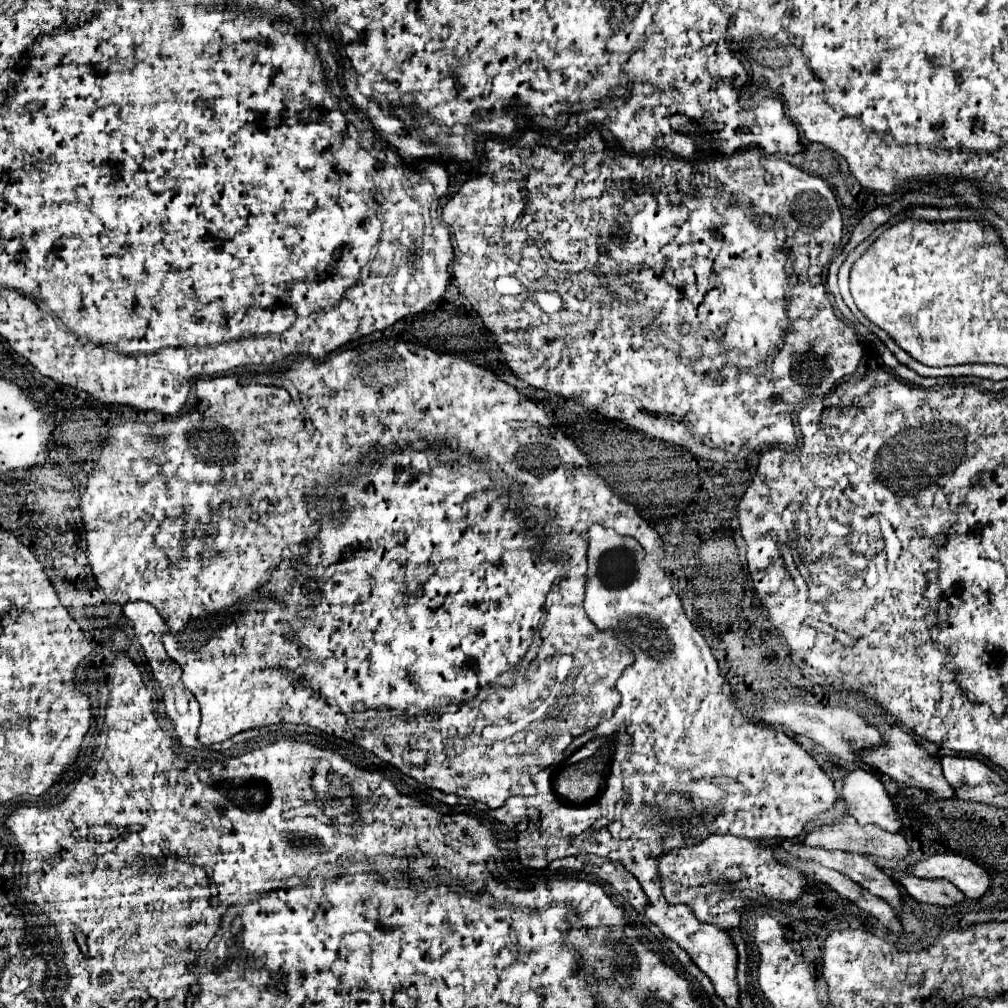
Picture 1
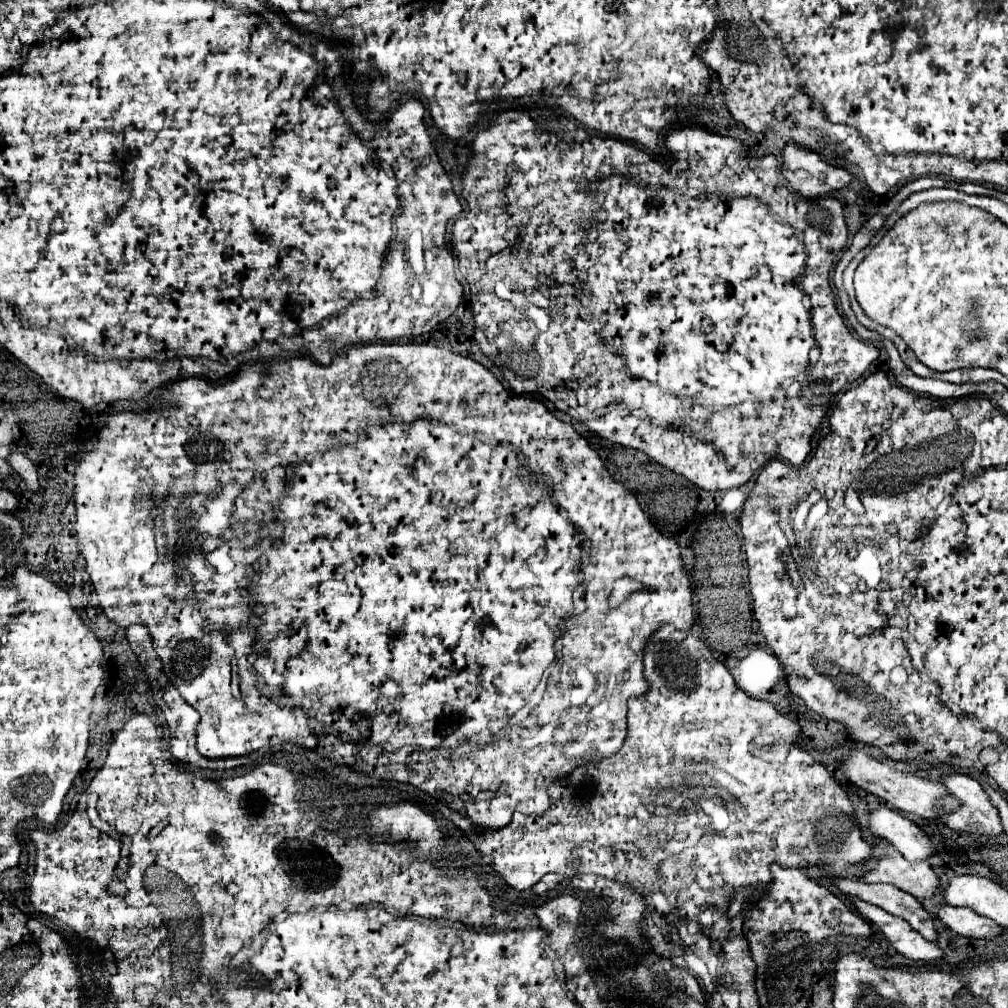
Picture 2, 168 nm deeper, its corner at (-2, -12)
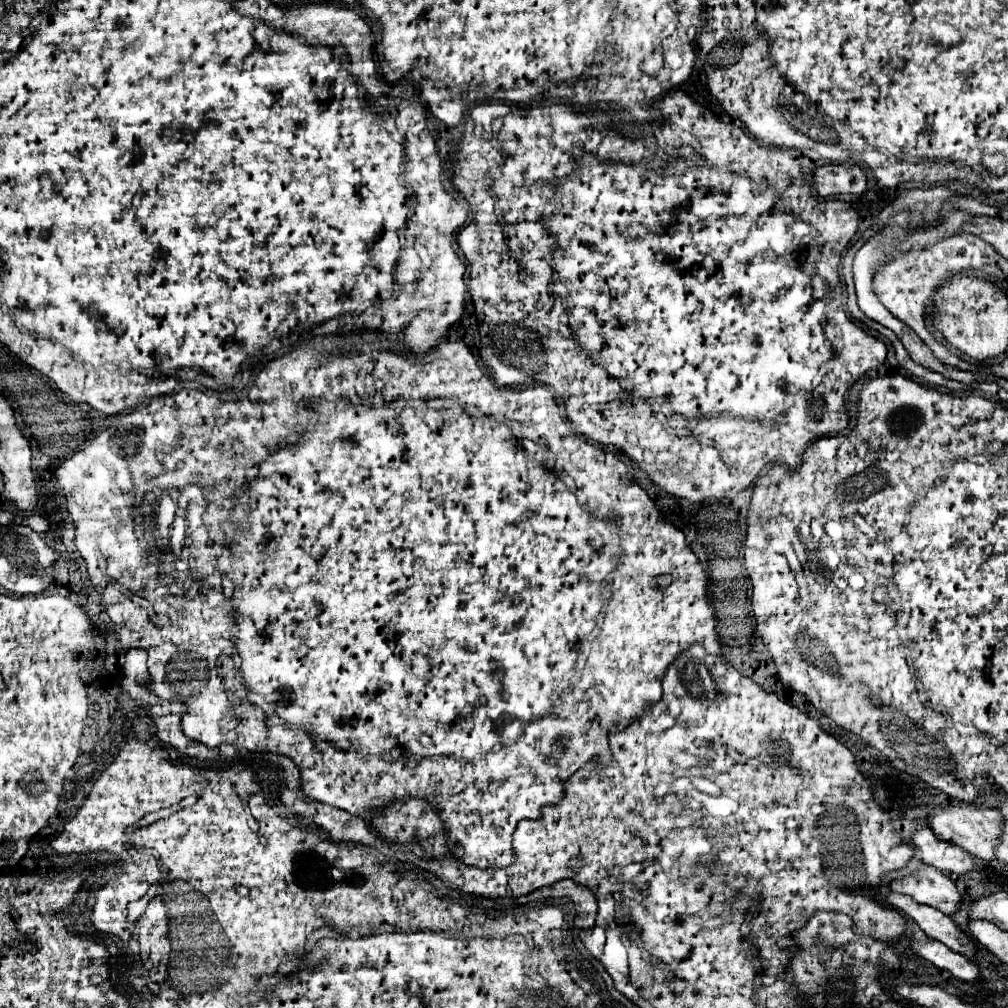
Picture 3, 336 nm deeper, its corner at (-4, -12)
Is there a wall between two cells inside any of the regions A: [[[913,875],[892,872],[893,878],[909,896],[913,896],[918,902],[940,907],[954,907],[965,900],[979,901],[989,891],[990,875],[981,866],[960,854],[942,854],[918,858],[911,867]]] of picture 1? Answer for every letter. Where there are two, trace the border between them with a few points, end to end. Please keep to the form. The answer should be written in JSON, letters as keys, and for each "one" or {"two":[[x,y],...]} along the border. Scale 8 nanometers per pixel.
{"A":{"two":[[913,875],[930,879],[936,877],[947,879],[959,889],[966,899]]}}

